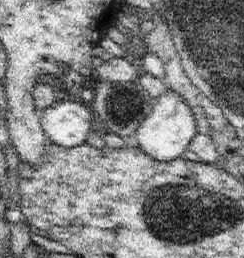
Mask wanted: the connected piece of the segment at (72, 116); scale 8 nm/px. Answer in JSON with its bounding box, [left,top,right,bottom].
[40,101,98,148]

